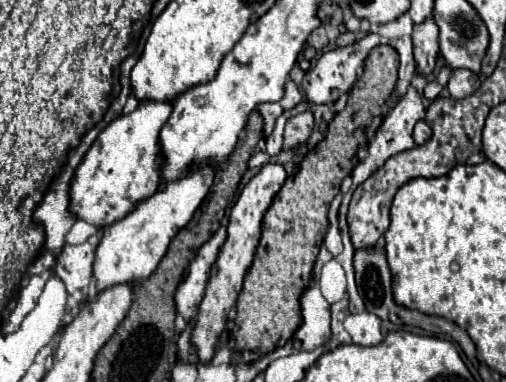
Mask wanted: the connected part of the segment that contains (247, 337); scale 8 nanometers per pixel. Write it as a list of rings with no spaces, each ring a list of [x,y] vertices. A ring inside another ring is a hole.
[[[390,45],[374,47],[366,59],[362,77],[350,91],[346,107],[336,113],[326,137],[320,141],[320,145],[316,145],[312,153],[302,159],[294,179],[282,185],[270,209],[266,211],[260,245],[256,249],[252,267],[244,277],[244,287],[236,303],[238,315],[232,329],[236,351],[250,349],[258,355],[266,355],[276,347],[282,347],[294,335],[296,327],[300,327],[300,297],[306,289],[306,281],[310,279],[316,255],[328,231],[330,201],[340,193],[342,179],[352,173],[356,165],[356,153],[360,145],[366,143],[366,127],[376,115],[380,115],[380,107],[392,95],[396,79],[396,49]]]

